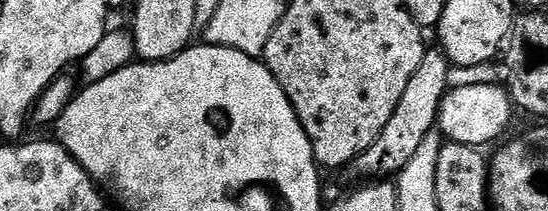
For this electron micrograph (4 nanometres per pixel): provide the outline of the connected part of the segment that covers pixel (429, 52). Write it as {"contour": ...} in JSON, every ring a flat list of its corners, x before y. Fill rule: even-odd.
{"contour":[[439,46,426,47,423,62,411,77,411,83,407,86,395,114,391,114,391,122,387,122,380,138,355,161,358,174,365,176,361,178,393,178,403,170,403,166,407,166,407,162,411,162,423,138,427,138,427,134,438,127,437,113,441,111,445,93,450,89,447,82,450,67,444,50]]}

